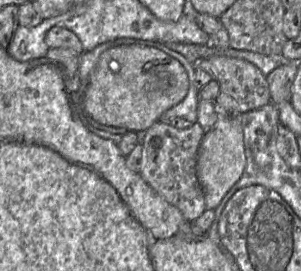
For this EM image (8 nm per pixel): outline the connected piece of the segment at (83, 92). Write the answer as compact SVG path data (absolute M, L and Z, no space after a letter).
M131 44L131 45L121 45L121 46L112 47L104 51L100 55L98 62L91 73L91 77L90 75L88 76L88 84L84 87L84 85L80 81L80 88L78 89L77 93L79 94L79 107L82 110L83 110L83 102L84 102L84 111L82 117L82 122L84 125L85 122L91 125L91 123L86 119L86 114L87 114L92 119L103 125L125 128L128 131L137 132L137 131L146 131L154 123L159 121L160 117L164 112L166 112L173 106L180 103L186 97L188 91L189 91L188 75L186 69L182 66L180 62L178 62L176 59L174 59L173 57L169 56L168 54L157 48Z

